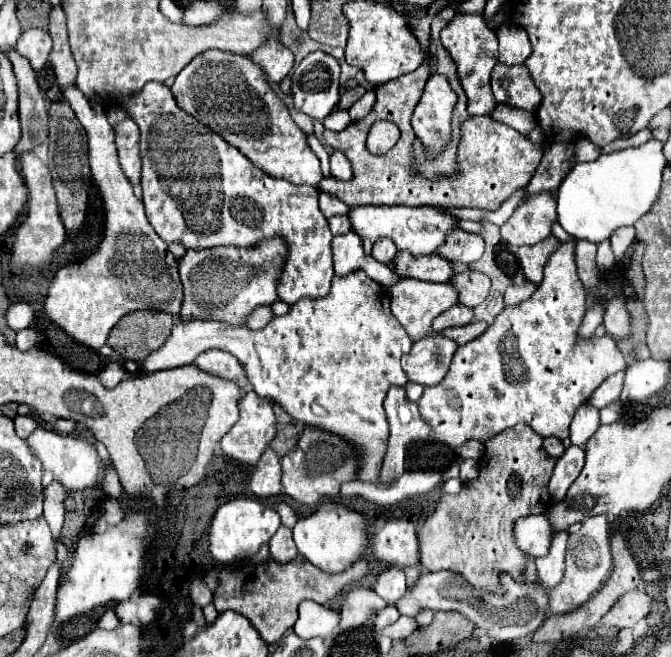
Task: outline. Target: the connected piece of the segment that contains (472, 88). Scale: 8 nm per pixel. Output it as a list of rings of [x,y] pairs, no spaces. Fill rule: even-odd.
[[[456,12],[456,16],[448,22],[448,26],[440,32],[440,42],[448,50],[450,58],[456,64],[460,84],[468,98],[468,114],[490,114],[492,106],[496,104],[494,94],[490,90],[490,72],[498,62],[498,38],[486,26],[480,14],[464,14]]]

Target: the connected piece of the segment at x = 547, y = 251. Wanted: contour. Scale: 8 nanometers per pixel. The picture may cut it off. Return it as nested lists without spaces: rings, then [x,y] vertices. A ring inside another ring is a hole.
[[[548,236],[544,242],[538,242],[534,246],[520,246],[516,257],[521,268],[524,268],[524,274],[528,280],[532,280],[534,284],[540,284],[542,268],[558,244],[560,244],[558,238]]]

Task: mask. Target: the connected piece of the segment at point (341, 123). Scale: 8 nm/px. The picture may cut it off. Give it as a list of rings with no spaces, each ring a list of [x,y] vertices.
[[[336,110],[334,114],[330,114],[328,118],[324,118],[324,122],[322,122],[328,130],[336,130],[336,132],[340,132],[342,128],[346,128],[348,124],[350,124],[350,114],[346,112],[346,110]]]

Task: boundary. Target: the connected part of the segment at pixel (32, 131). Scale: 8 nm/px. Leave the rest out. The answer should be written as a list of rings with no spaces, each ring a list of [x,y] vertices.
[[[14,48],[8,50],[8,58],[14,66],[14,74],[18,80],[18,114],[22,124],[22,140],[18,150],[32,150],[42,144],[48,136],[48,100],[38,86],[36,72],[30,62],[20,56]]]

